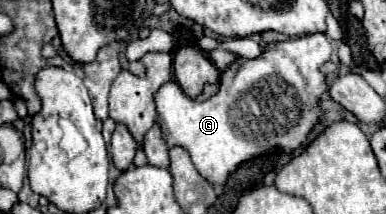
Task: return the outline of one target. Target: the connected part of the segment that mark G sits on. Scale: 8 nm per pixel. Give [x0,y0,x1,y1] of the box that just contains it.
[155,33,331,187]

